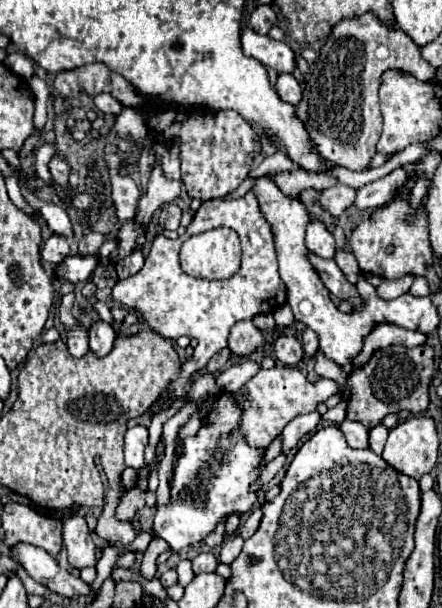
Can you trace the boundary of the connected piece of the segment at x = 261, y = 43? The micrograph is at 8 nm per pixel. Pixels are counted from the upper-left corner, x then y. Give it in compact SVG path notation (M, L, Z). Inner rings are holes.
M242 29L242 49L248 57L258 59L262 65L278 73L292 73L296 69L296 55L284 41L274 41L268 35L258 35L252 29Z

